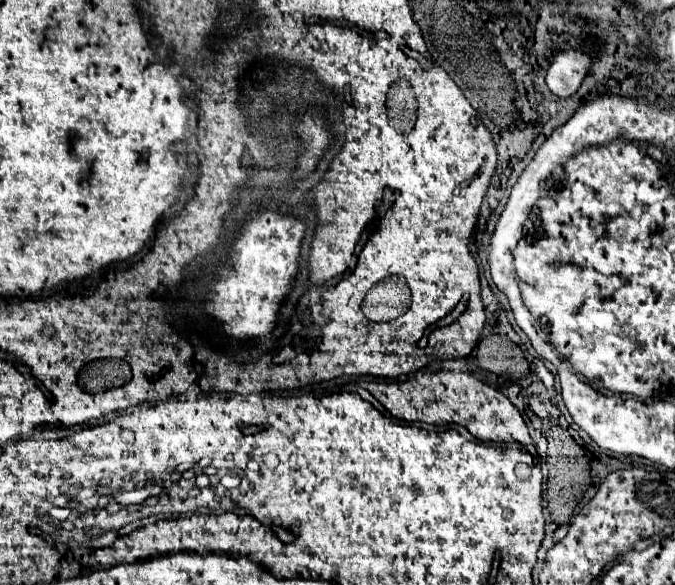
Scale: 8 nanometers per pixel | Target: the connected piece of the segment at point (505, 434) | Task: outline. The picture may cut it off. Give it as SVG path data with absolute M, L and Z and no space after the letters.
M434 371L422 373L408 381L370 381L366 389L386 407L390 415L402 421L424 421L434 425L458 423L466 427L480 441L516 441L520 445L534 445L521 413L508 397L482 382L470 373L460 371Z

